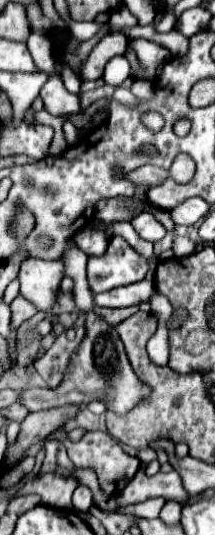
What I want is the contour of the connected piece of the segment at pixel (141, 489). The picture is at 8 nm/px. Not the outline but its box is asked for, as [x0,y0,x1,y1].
[116,467,190,505]

